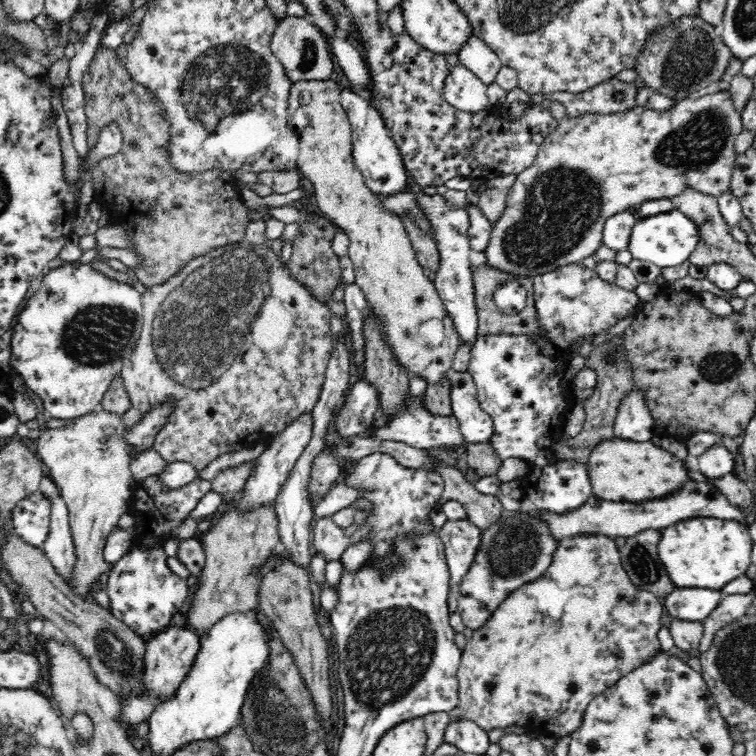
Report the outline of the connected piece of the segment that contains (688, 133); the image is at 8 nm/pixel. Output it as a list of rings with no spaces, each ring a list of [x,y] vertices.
[[[715,91],[708,93],[698,100],[690,100],[685,98],[677,102],[671,110],[660,112],[654,109],[647,109],[636,105],[626,112],[605,115],[582,115],[576,118],[570,118],[567,115],[566,107],[560,103],[553,101],[550,106],[552,117],[556,119],[556,128],[543,140],[543,143],[538,148],[538,154],[534,159],[534,164],[531,164],[526,170],[517,174],[514,184],[507,191],[506,208],[502,213],[501,219],[493,224],[493,231],[488,243],[488,248],[485,250],[487,263],[490,267],[494,267],[500,271],[510,272],[514,275],[522,275],[533,278],[534,276],[542,275],[546,272],[551,272],[556,268],[566,264],[579,263],[580,260],[594,256],[596,250],[603,244],[602,230],[605,220],[625,210],[632,210],[636,204],[642,204],[646,200],[656,200],[658,198],[672,198],[682,192],[684,188],[690,187],[698,192],[710,194],[712,196],[720,196],[723,192],[730,190],[731,176],[733,173],[735,158],[734,142],[736,137],[742,131],[741,116],[734,111],[734,103],[730,99],[729,91]]]

